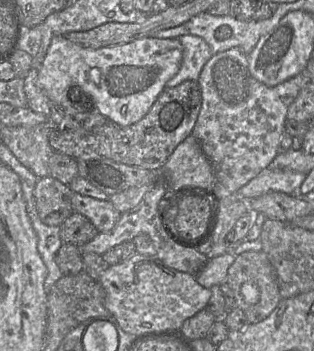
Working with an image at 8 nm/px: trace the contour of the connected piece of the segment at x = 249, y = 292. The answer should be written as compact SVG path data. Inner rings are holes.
M245 251L237 255L228 268L226 281L234 293L236 306L244 312L249 324L267 318L281 300L275 270L263 251Z

